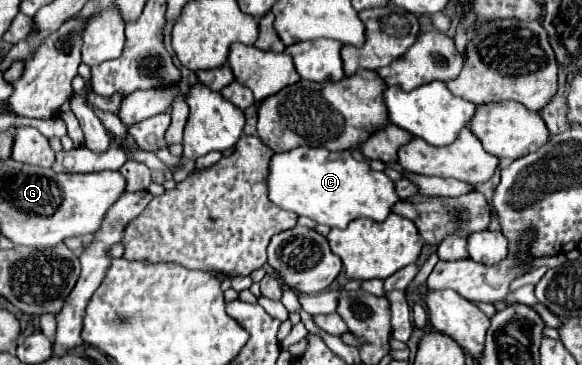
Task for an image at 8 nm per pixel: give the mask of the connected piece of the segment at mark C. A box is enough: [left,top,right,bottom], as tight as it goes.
[266,147,398,229]

